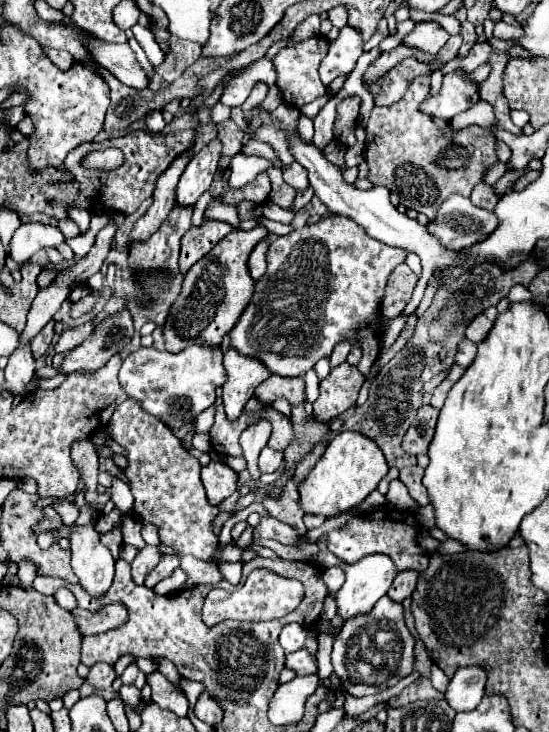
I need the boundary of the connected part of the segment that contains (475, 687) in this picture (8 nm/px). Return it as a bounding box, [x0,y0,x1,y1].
[446,667,484,711]

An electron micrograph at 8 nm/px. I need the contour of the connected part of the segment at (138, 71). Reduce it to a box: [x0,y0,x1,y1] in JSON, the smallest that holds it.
[92,39,150,91]

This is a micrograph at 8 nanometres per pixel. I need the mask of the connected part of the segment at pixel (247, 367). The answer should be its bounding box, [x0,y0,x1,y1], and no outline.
[222,349,270,421]

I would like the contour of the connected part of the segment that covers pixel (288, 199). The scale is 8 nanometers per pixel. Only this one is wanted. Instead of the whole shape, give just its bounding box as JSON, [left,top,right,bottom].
[268,167,296,209]

